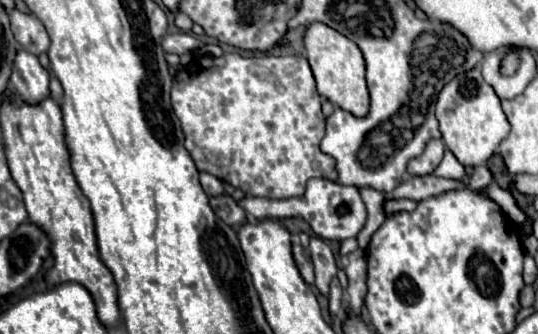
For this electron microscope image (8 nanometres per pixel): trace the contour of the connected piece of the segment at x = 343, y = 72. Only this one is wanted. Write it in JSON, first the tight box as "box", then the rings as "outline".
{"box":[305,22,369,116],"outline":[[[313,22],[307,26],[305,34],[305,48],[307,48],[307,60],[311,64],[313,76],[317,80],[317,90],[321,96],[325,96],[331,104],[337,104],[339,108],[351,112],[353,116],[367,116],[369,112],[369,90],[365,82],[365,60],[355,42],[351,42],[347,36],[339,34],[337,30]]]}

